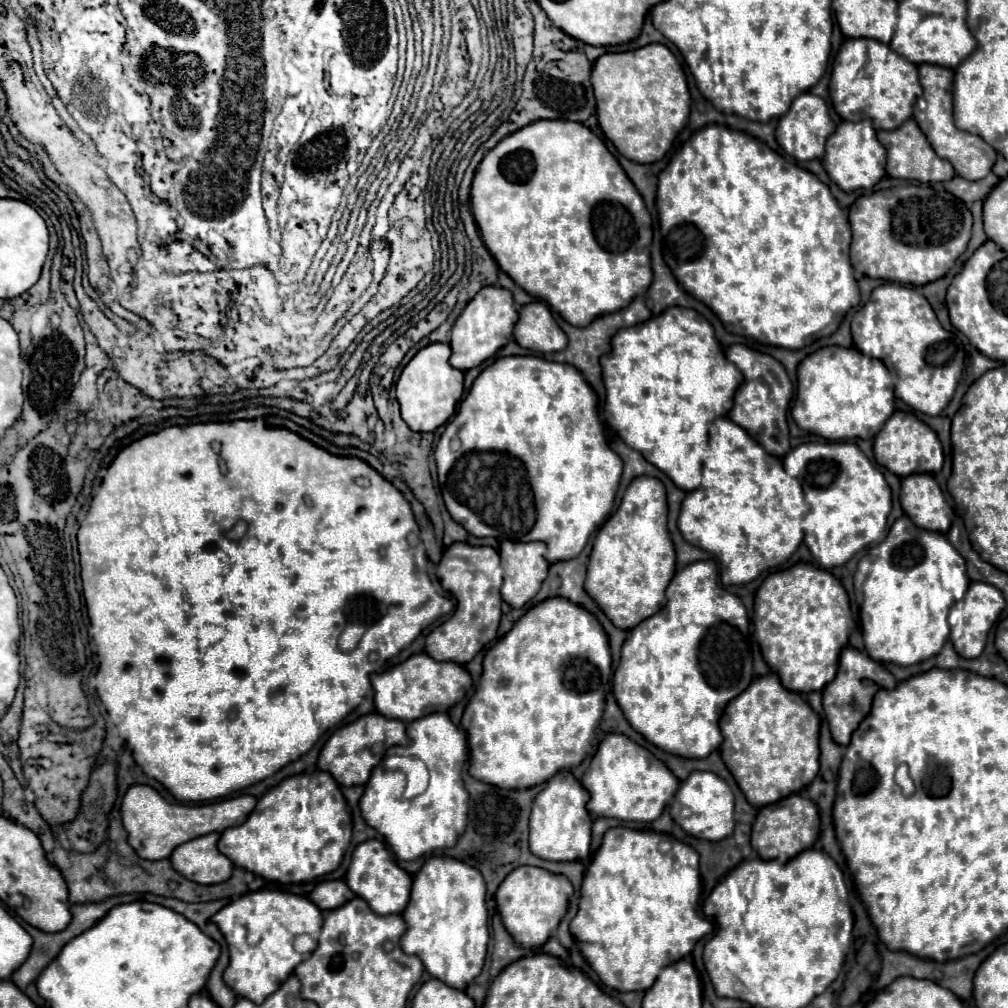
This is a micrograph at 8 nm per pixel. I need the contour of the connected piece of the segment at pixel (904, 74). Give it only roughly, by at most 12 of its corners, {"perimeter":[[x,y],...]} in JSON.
{"perimeter":[[846,39],[830,99],[844,121],[898,129],[918,67],[872,39]]}

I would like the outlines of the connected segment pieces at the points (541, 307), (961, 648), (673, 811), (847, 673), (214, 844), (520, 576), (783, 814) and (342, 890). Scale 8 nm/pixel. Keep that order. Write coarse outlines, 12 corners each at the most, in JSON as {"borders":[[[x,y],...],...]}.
{"borders":[[[542,301],[520,307],[514,341],[536,353],[568,337]],[[970,583],[948,615],[950,641],[964,659],[984,651],[1002,593]],[[694,771],[670,815],[692,837],[718,843],[734,831],[734,793]],[[848,645],[822,691],[834,743],[848,745],[896,679]],[[218,833],[174,849],[172,867],[186,879],[216,885],[232,875]],[[502,541],[500,597],[524,607],[548,573],[546,545]],[[794,793],[752,825],[760,859],[788,863],[820,833],[818,807]],[[322,881],[310,899],[322,911],[348,903],[344,881]]]}

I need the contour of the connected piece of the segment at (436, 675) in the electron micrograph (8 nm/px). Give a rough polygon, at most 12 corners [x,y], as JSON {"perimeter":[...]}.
{"perimeter":[[426,653],[372,679],[382,717],[448,711],[472,677]]}

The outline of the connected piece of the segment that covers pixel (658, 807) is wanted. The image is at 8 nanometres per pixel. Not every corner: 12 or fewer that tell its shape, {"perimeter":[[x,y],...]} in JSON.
{"perimeter":[[608,733],[582,777],[598,817],[650,823],[678,779]]}

